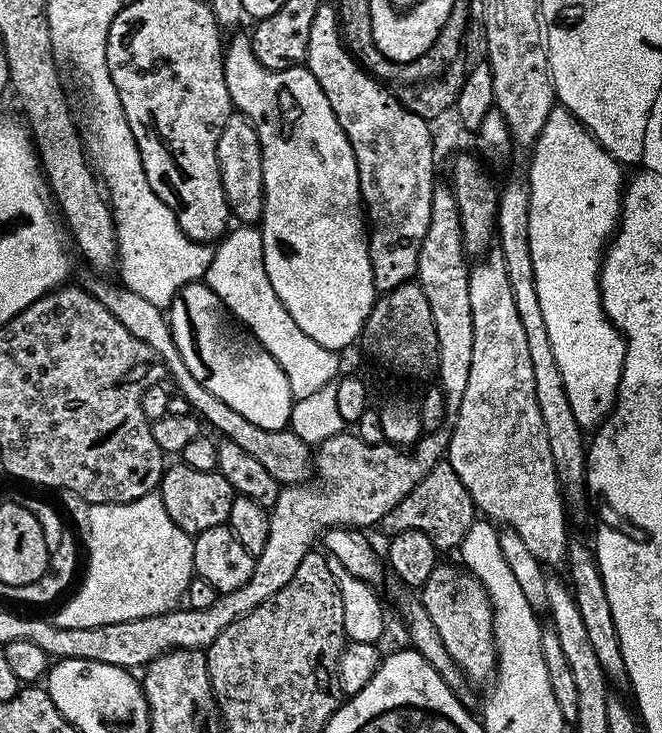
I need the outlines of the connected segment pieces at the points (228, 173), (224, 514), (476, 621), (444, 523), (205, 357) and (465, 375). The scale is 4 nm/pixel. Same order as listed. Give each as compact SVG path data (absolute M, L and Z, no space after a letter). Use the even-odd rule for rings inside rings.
M238 111L228 115L222 134L218 134L218 166L229 213L237 216L241 225L255 225L264 214L262 146L254 126Z
M176 462L173 468L172 465L165 467L158 493L171 521L193 538L206 530L225 527L230 518L230 506L237 495L218 470L194 470L194 466L186 466L182 462Z
M444 563L436 567L434 574L430 574L430 578L426 578L423 588L419 589L418 599L423 602L426 614L430 614L450 658L454 658L454 662L464 671L464 675L468 677L469 681L491 681L496 670L496 639L492 625L492 603L482 582L478 582L478 578L474 578L472 573L463 567L455 567L451 568L450 565Z
M442 459L428 469L426 475L414 486L414 490L410 490L410 494L406 494L406 498L402 498L402 502L398 502L394 510L384 515L382 528L388 534L402 530L422 530L422 534L432 539L437 550L456 550L477 516L478 509L470 498L470 490L462 486L462 478L458 478L454 466L450 466L447 459Z
M207 283L187 284L185 288L180 289L167 309L166 315L171 324L173 340L181 352L182 361L190 370L190 374L200 377L202 386L206 386L206 390L222 398L222 402L232 404L234 410L238 410L242 418L250 418L254 426L262 426L266 430L288 428L288 419L294 401L290 382L286 382L286 374L282 374L282 366L278 366L278 362L274 362L271 354L261 344L256 343L247 331L241 330L229 319L218 294L214 294L214 290L210 290Z
M437 183L432 189L430 226L426 226L426 238L422 238L414 280L420 285L422 294L426 294L430 314L434 314L434 330L438 334L436 376L438 386L444 392L448 418L455 418L462 406L462 394L466 394L466 382L470 382L470 362L474 359L474 318L470 314L469 271L470 262L464 250L458 202L447 183Z

